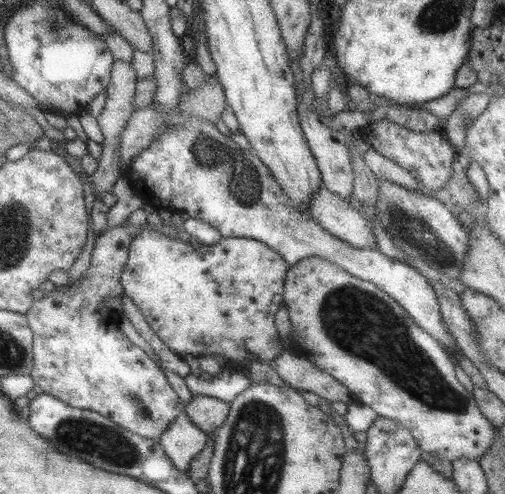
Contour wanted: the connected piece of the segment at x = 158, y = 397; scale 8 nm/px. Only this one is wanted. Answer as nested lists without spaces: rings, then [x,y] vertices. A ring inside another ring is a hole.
[[[122,225],[107,229],[96,237],[89,268],[78,284],[75,285],[68,279],[67,284],[57,287],[55,292],[45,293],[39,300],[32,300],[31,307],[23,313],[33,334],[33,367],[30,376],[43,393],[60,399],[69,407],[96,411],[135,435],[157,440],[173,419],[184,411],[185,403],[165,379],[162,368],[149,359],[139,347],[131,344],[119,330],[121,314],[102,302],[105,298],[123,296],[119,277],[121,268],[128,259],[129,245],[131,237]]]

